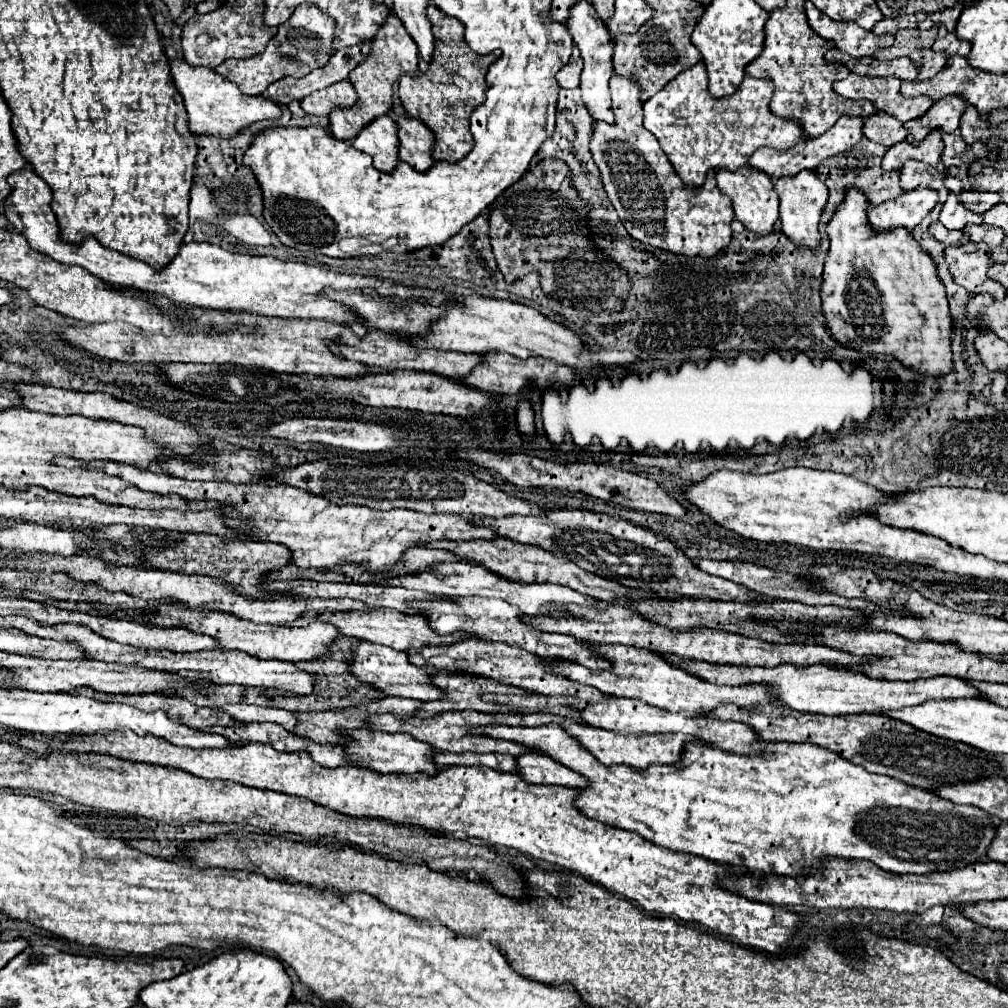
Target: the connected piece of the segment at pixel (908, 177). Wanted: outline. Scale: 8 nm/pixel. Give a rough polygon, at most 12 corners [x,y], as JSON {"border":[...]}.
{"border":[[917,160],[901,168],[901,188],[931,184],[947,174],[945,166],[931,168]]}

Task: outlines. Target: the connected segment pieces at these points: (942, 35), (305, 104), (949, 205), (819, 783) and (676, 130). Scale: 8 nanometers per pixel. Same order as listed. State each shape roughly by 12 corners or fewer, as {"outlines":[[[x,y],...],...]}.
{"outlines":[[[939,26],[933,50],[947,56],[969,54],[969,42],[961,42],[957,34],[949,34]],[[349,80],[335,82],[325,90],[301,100],[311,116],[329,116],[333,108],[357,102]],[[955,192],[939,214],[949,230],[963,230],[981,224],[981,214],[965,208]],[[493,724],[587,776],[587,818],[781,876],[987,858],[985,810],[815,744],[603,766]],[[703,62],[653,96],[653,136],[685,186],[787,150],[801,122],[745,76],[713,98]]]}

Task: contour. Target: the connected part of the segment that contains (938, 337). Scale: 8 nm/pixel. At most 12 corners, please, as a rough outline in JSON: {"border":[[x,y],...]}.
{"border":[[827,224],[831,334],[923,374],[953,368],[945,286],[909,230]]}

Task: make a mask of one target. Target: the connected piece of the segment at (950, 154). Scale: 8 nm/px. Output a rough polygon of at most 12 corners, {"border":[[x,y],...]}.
{"border":[[959,132],[943,134],[945,166],[971,164],[987,156],[983,142],[965,146]]}

